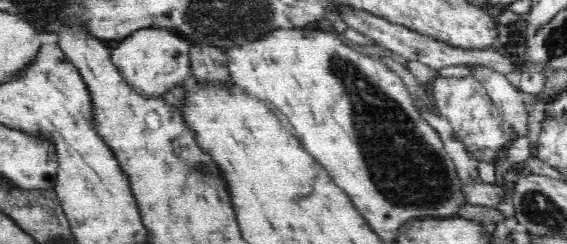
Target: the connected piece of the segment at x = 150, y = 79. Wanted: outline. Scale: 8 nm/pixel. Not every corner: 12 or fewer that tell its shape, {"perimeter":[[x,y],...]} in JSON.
{"perimeter":[[139,30],[112,51],[144,100],[194,82],[190,45]]}

